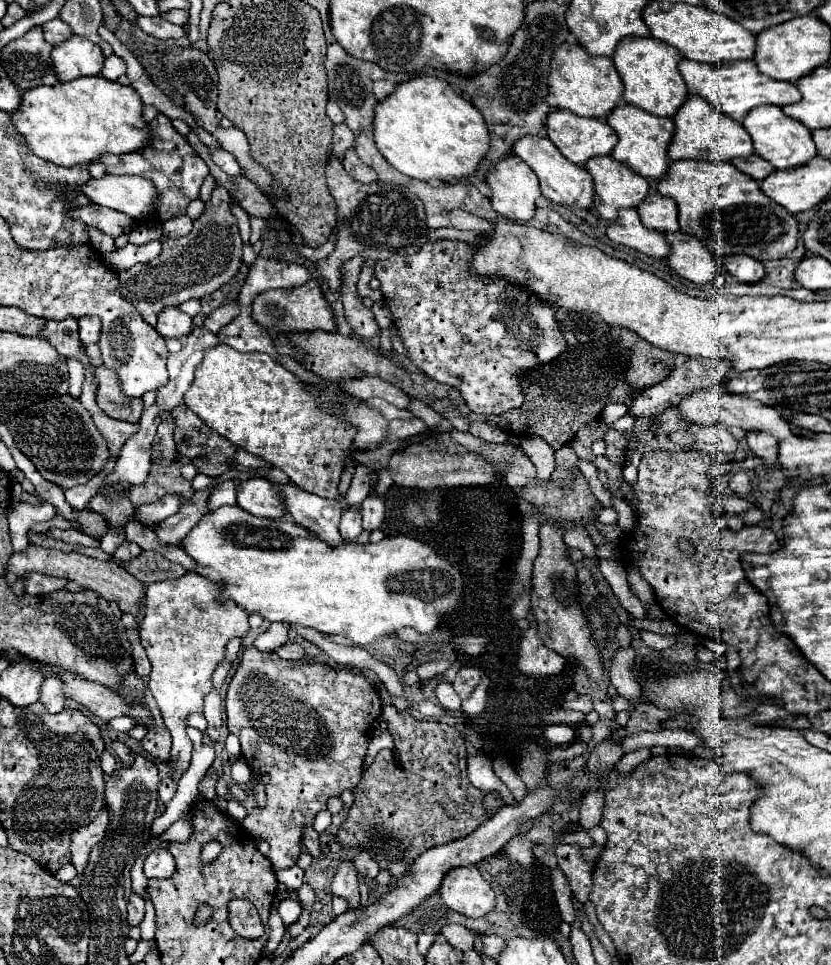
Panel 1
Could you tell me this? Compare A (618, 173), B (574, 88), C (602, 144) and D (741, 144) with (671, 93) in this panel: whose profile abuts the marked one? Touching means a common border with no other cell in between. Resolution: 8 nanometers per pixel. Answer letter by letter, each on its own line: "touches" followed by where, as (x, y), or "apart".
A: apart
B: touches (619, 77)
C: apart
D: touches (680, 107)

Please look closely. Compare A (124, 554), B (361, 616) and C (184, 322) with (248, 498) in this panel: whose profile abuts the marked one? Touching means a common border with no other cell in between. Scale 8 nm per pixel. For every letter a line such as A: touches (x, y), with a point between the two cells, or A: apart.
A: apart
B: touches (256, 515)
C: apart

